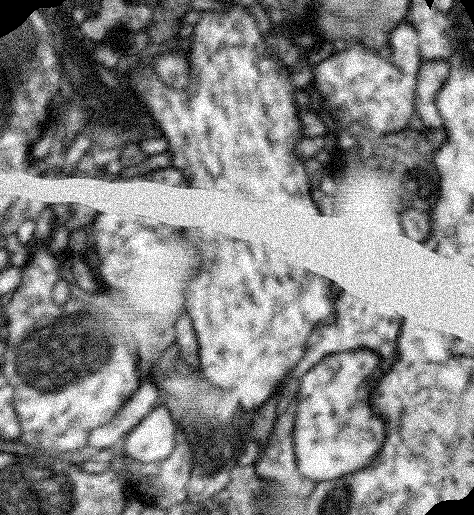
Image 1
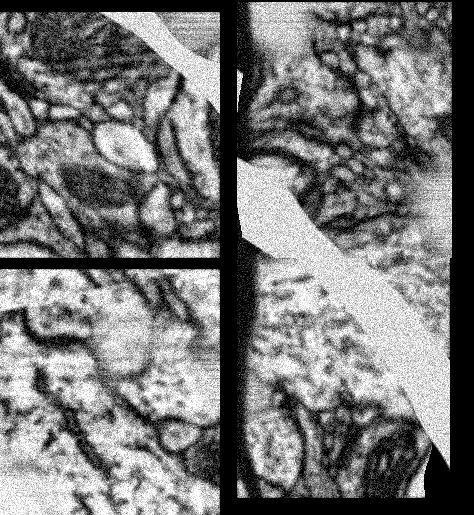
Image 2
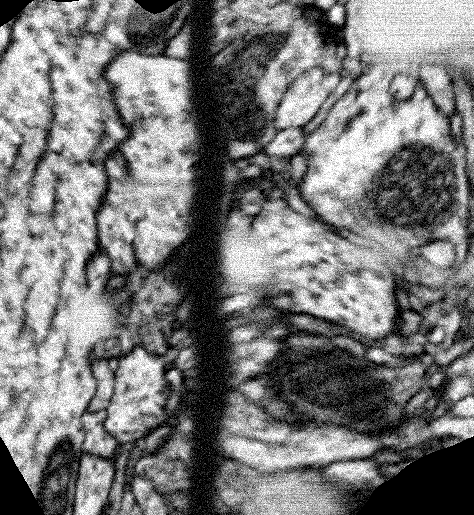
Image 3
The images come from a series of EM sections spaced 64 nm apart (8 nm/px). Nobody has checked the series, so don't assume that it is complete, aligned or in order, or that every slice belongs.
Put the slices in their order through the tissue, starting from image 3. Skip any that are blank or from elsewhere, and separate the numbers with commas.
3, 1, 2

